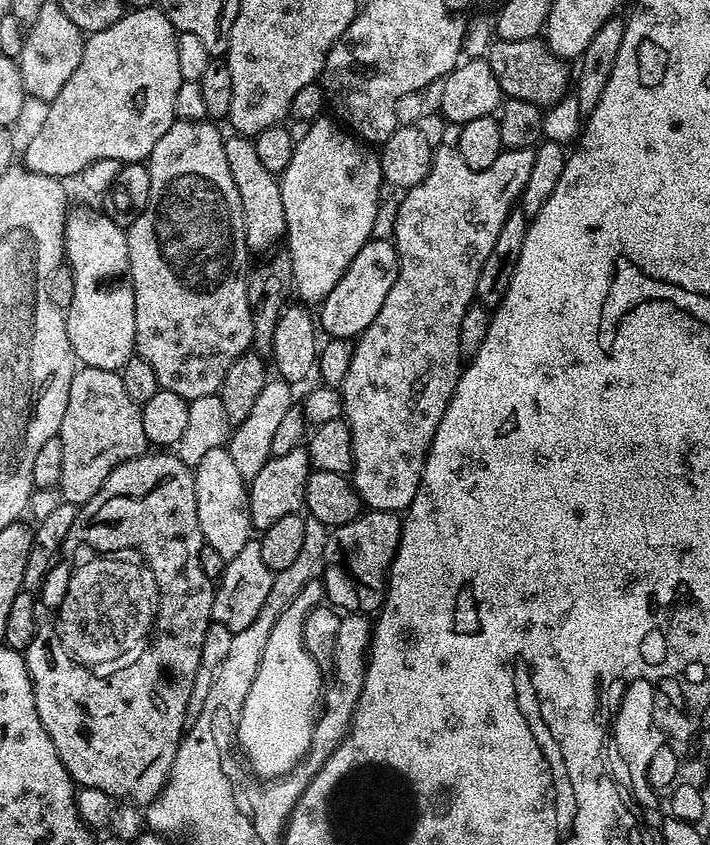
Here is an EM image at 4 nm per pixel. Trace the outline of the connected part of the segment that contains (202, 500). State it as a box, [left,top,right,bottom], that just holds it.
[193,447,254,561]

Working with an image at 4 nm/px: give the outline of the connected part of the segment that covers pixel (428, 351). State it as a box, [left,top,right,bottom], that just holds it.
[340,142,536,513]

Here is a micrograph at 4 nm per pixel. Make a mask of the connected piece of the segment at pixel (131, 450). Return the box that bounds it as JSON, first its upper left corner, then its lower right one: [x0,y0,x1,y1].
[59,367,149,505]

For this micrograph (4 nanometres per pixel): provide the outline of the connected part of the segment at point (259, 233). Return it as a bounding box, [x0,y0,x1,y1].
[224,134,286,253]

